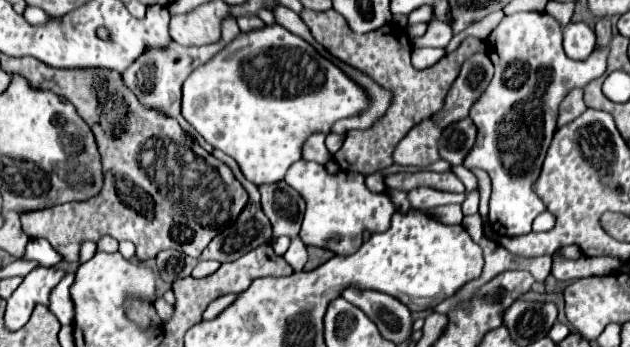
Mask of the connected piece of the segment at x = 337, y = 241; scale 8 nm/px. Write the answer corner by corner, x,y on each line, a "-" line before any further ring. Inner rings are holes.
300,159
292,163
284,181
294,187
306,201
306,213
300,229
302,243
330,249
336,255
350,255
358,251
362,245
362,231
368,231
370,227
380,227
380,231
386,231
396,211
388,193
368,191
364,177
356,173
338,171
336,175
330,175
322,165

